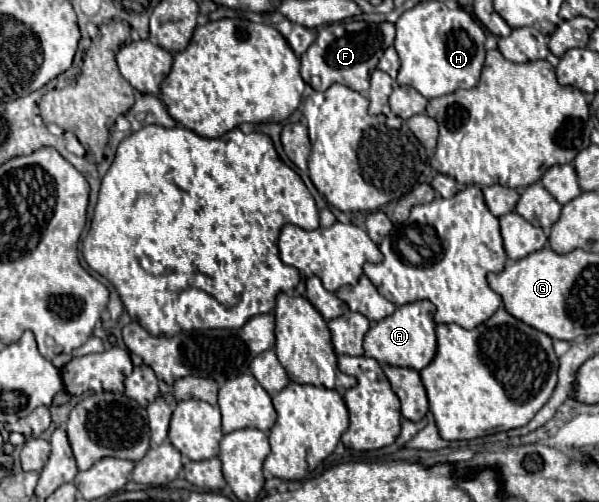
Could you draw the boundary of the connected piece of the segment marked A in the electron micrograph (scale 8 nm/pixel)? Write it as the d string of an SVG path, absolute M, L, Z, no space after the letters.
M419 300L413 304L399 306L391 316L371 324L365 336L365 356L375 358L379 364L391 366L407 366L413 370L423 370L437 352L437 336L435 336L435 304L429 300Z

